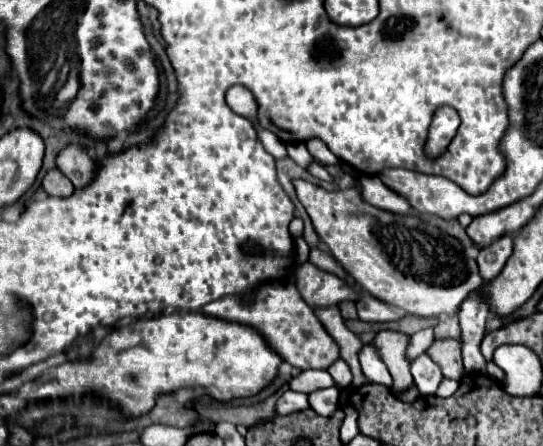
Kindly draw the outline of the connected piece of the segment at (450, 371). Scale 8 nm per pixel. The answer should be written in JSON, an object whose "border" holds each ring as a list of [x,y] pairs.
{"border":[[[435,340],[435,344],[429,348],[429,356],[445,370],[445,378],[461,380],[465,376],[459,340]]]}

